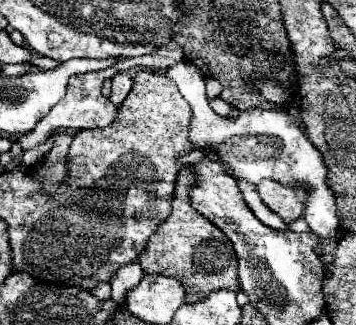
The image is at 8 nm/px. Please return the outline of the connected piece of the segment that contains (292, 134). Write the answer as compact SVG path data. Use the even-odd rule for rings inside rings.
M177 62L167 70L167 76L175 80L181 96L189 102L193 110L189 140L197 148L191 154L185 154L189 162L197 162L205 158L201 148L213 148L221 156L221 160L233 168L235 176L245 178L247 182L259 184L263 178L271 178L285 186L307 184L309 198L305 204L305 222L319 238L319 245L315 251L323 263L324 276L326 276L329 273L328 267L334 262L336 256L339 218L335 210L335 196L325 182L327 166L323 164L323 156L309 142L309 138L299 126L299 120L285 110L261 110L261 108L243 110L237 120L229 120L223 116L217 116L209 108L207 94L205 94L205 80L199 68L195 68L189 62Z

